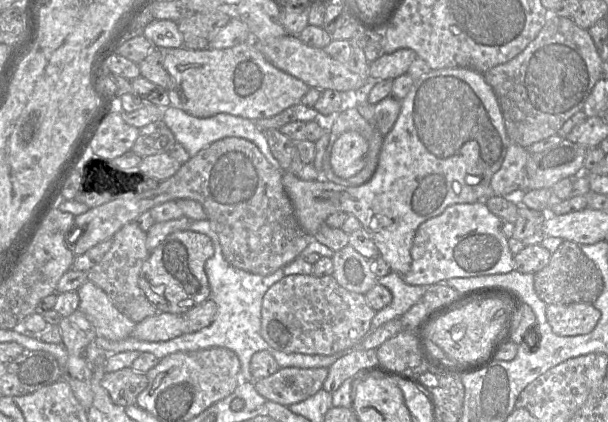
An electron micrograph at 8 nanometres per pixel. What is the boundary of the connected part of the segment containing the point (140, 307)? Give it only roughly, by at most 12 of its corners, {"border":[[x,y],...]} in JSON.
{"border":[[136,221],[87,271],[135,323],[161,312],[138,284],[150,253]]}

